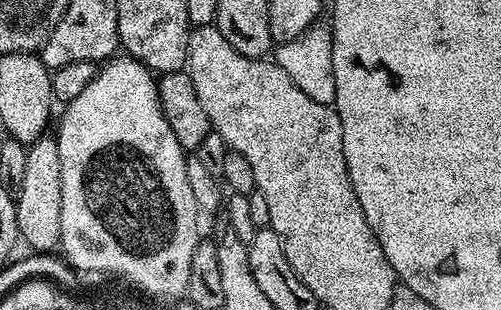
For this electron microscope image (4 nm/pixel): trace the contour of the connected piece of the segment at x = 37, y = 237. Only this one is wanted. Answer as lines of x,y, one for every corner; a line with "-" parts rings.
43,137
27,146
28,161
24,168
24,185
20,185
20,193
16,196
16,221
22,242
30,246
31,252
50,253
61,244
60,209
62,208
62,182
60,181
60,149
57,138

